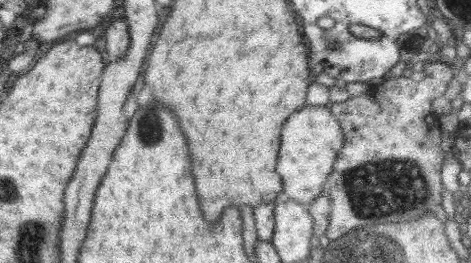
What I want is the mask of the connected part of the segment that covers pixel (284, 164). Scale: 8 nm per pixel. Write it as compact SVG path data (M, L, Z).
M306 105L303 110L295 112L281 130L281 150L276 172L283 183L282 192L302 205L313 202L326 190L329 174L343 146L343 140L339 121L333 116L330 107Z

